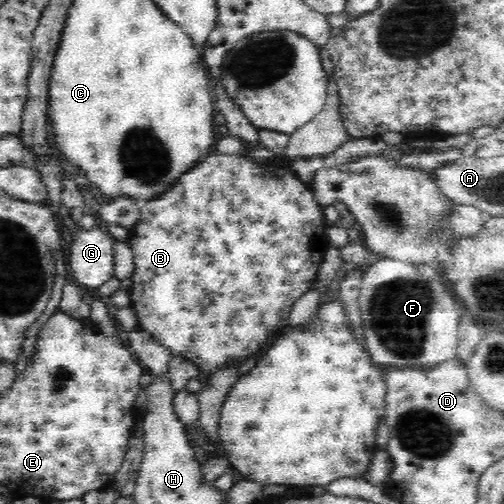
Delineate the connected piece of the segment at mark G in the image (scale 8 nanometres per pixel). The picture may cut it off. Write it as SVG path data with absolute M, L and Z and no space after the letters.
M77 228L67 247L68 276L86 288L98 288L115 275L115 239L98 228Z

